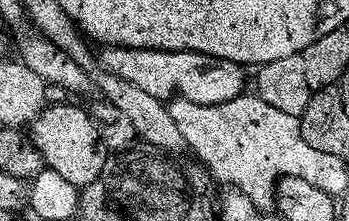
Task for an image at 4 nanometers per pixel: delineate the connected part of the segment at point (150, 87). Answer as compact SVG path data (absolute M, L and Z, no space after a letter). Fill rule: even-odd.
M104 46L99 49L98 64L101 69L133 83L134 86L146 90L146 93L163 102L177 96L181 100L199 104L217 104L230 102L245 91L245 69L241 65L230 62L226 58L214 58L197 52L167 52L153 48Z

